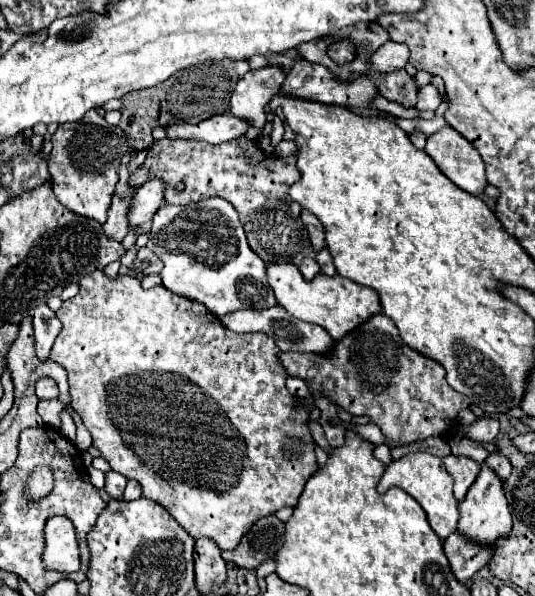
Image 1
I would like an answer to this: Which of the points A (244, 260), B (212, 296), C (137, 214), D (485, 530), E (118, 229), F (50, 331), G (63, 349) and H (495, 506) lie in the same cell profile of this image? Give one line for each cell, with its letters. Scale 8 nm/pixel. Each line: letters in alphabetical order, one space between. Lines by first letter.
A B
C
D H
E
F
G

